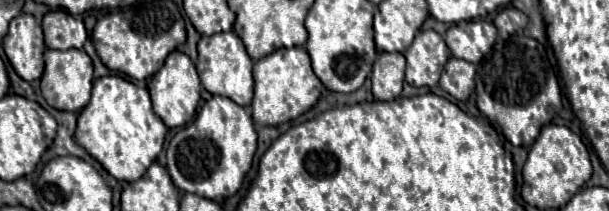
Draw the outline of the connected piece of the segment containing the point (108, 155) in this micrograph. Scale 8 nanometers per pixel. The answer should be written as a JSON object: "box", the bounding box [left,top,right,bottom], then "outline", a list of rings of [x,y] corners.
{"box":[74,75,166,181],"outline":[[[118,75],[94,81],[90,103],[80,111],[74,135],[76,143],[100,161],[102,167],[118,181],[138,181],[162,151],[164,137],[166,125],[152,111],[148,89],[142,89]]]}

